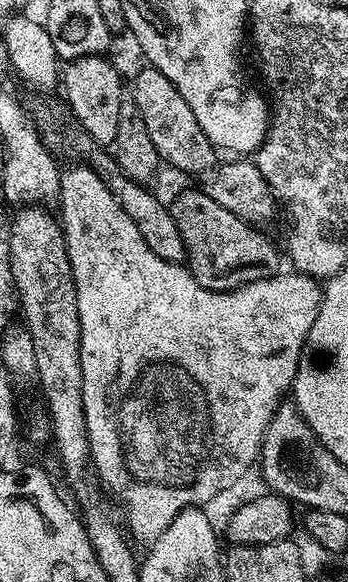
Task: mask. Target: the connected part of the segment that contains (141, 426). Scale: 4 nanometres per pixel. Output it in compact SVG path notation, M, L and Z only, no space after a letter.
M78 163L73 167L75 169L70 169L67 173L65 170L61 174L62 187L58 190L57 200L62 201L60 224L66 237L66 250L74 276L76 311L80 311L80 367L84 375L84 419L90 444L90 460L102 489L115 502L118 500L122 504L129 536L135 542L138 540L142 547L149 547L153 541L160 539L160 535L164 535L164 531L168 531L168 523L172 523L172 519L176 519L180 511L209 506L213 497L232 488L253 465L255 468L262 452L262 440L268 423L279 405L283 404L285 397L282 396L291 392L308 331L312 331L312 323L316 323L316 315L320 315L324 289L319 278L297 271L279 271L273 277L265 277L225 291L204 287L185 264L160 259L160 255L156 255L156 251L152 251L152 247L144 243L140 227L136 227L132 219L128 219L128 215L120 207L118 197L106 186L96 170L86 163Z

